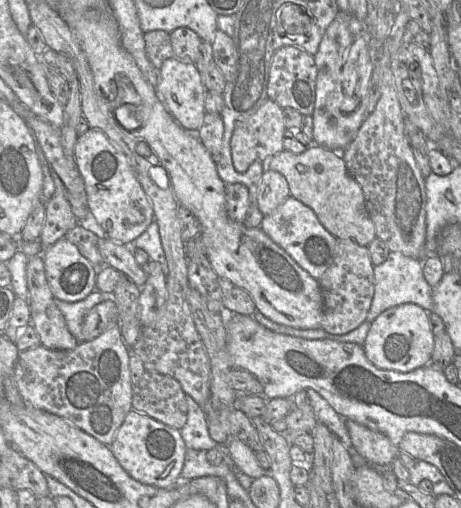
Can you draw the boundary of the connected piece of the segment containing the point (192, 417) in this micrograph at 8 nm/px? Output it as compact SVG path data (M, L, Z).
M185 394L187 402L187 421L180 429L187 449L208 451L218 446L208 431L206 415L201 406L189 395Z

